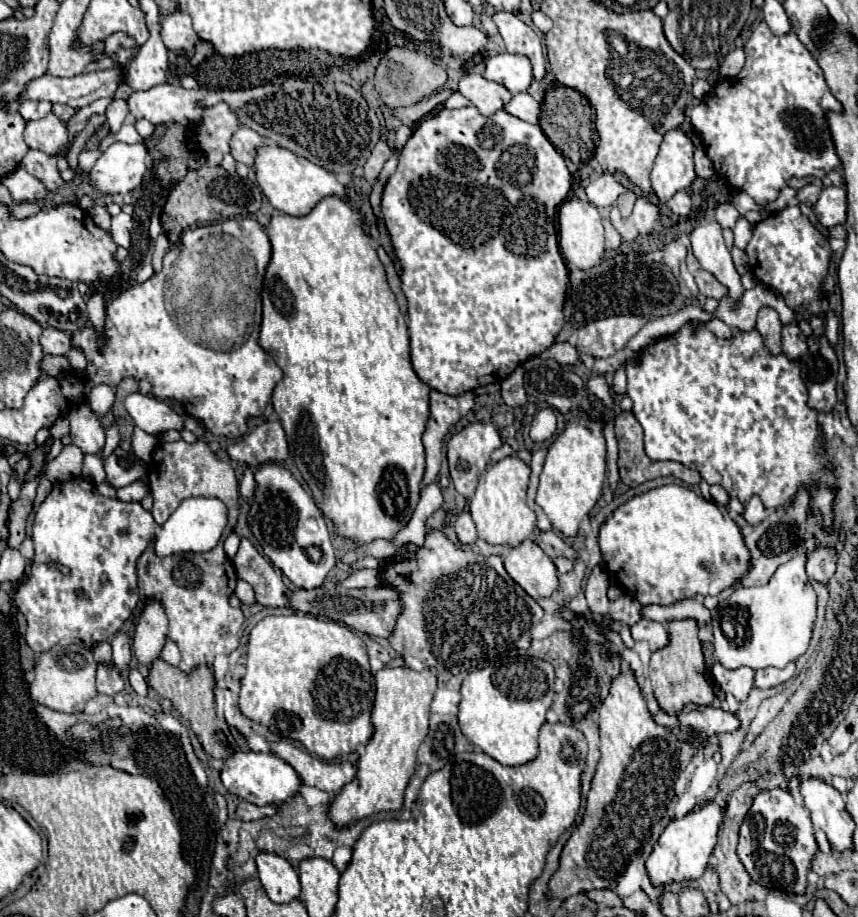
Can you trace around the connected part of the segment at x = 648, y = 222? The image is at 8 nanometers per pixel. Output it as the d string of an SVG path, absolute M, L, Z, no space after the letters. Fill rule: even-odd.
M640 197L636 200L628 221L622 221L616 207L612 207L610 221L618 229L618 233L624 237L624 241L632 241L634 237L642 233L654 231L654 227L658 225L658 207L650 205L647 199Z

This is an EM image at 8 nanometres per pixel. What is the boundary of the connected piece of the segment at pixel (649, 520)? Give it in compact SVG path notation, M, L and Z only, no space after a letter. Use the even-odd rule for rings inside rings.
M662 485L656 489L650 489L642 495L634 495L632 499L628 499L624 505L620 505L602 525L598 531L598 545L602 551L602 559L606 563L606 569L610 573L612 579L620 579L614 581L616 585L620 585L626 593L630 593L634 599L638 599L642 605L670 605L676 603L680 599L686 597L694 597L694 595L718 595L724 587L730 587L736 579L740 579L740 575L744 575L744 571L748 571L748 549L744 547L744 539L742 533L738 529L738 525L726 515L722 515L722 511L718 509L718 505L714 501L706 501L702 495L696 495L692 489L688 487L680 487L680 485Z

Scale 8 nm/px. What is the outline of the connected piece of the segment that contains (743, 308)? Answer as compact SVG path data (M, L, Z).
M756 283L754 289L744 291L744 295L736 301L732 297L722 297L716 309L716 317L720 317L734 331L750 331L754 329L758 309L764 305L774 307L784 323L796 321L794 311L788 305L784 305L782 295L772 291L770 287L764 287L762 283Z

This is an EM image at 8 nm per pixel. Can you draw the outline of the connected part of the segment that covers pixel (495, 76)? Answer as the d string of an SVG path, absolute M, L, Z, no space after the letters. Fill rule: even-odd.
M498 53L488 59L484 77L504 85L512 95L526 91L532 83L532 65L522 55Z

